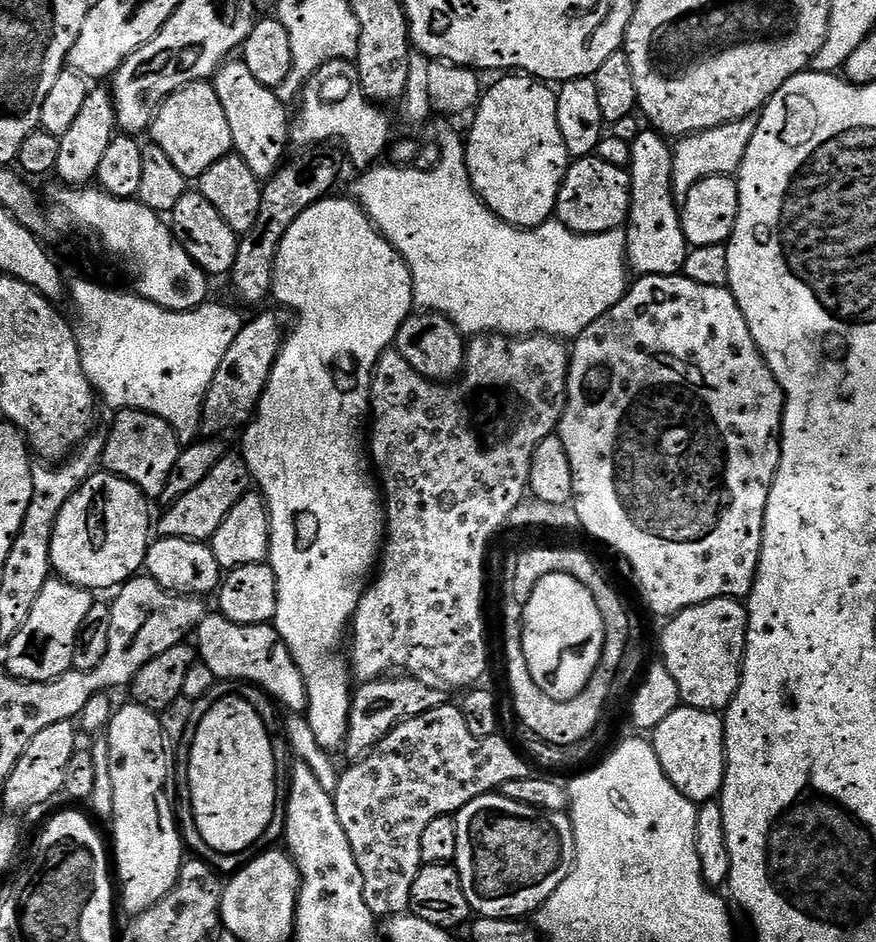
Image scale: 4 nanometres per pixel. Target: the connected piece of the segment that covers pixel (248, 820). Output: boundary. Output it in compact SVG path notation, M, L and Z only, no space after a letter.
M239 696L220 700L197 723L188 777L192 813L206 846L241 854L263 838L276 816L275 751L262 718Z

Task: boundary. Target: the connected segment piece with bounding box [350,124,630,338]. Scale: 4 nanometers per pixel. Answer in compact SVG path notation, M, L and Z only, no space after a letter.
M444 124L437 130L435 139L441 148L441 160L429 172L423 172L413 166L399 167L373 166L363 173L361 180L356 180L352 184L351 199L359 202L364 208L364 213L368 215L372 224L376 227L381 236L387 238L398 250L398 254L408 263L408 269L412 275L412 299L415 307L420 310L437 312L446 317L458 331L465 334L499 334L502 336L535 336L543 334L546 336L558 336L561 338L575 338L580 336L606 310L610 310L617 302L623 298L624 293L630 287L630 269L628 267L628 241L625 233L620 228L615 228L609 232L600 232L597 236L582 236L579 232L571 232L566 225L559 222L549 222L539 224L536 228L516 228L512 224L507 224L502 218L498 218L490 209L480 201L480 195L472 189L472 183L468 177L468 163L466 162L466 140L451 128Z

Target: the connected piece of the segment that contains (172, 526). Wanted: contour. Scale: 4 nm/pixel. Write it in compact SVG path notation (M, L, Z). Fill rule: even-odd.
M225 454L218 466L214 466L214 470L210 470L210 474L206 474L206 478L202 478L202 482L194 486L194 490L190 490L190 494L182 494L182 498L163 509L165 512L161 514L160 521L157 524L155 521L154 524L155 535L160 538L211 541L218 526L222 526L226 514L230 514L232 507L243 496L249 495L248 484L250 485L250 477L243 455Z

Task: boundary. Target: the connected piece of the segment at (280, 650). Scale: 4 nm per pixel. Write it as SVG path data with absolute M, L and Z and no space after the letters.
M205 614L194 633L199 663L210 666L217 681L239 680L264 689L281 709L303 713L308 707L304 675L298 670L286 642L272 624L239 624L219 614Z

